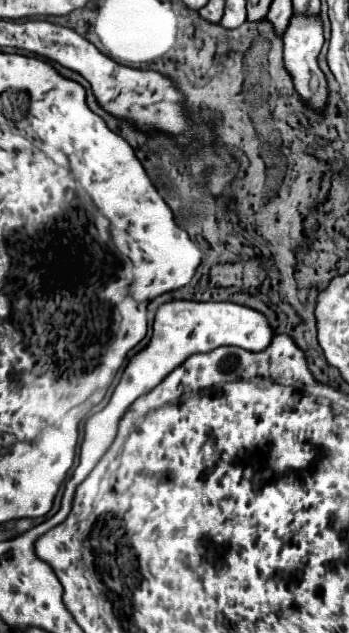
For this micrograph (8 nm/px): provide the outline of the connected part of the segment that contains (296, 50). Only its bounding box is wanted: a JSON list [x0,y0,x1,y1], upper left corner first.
[283,16,327,106]

